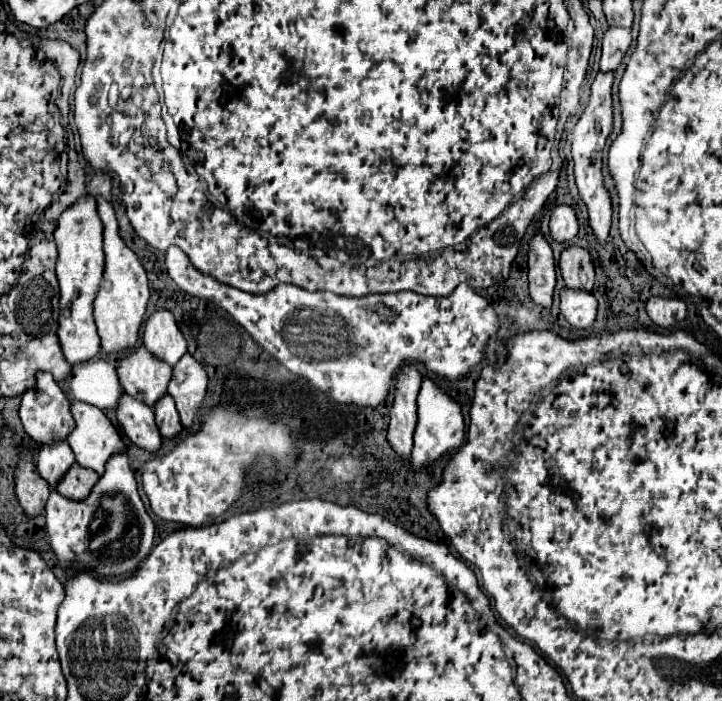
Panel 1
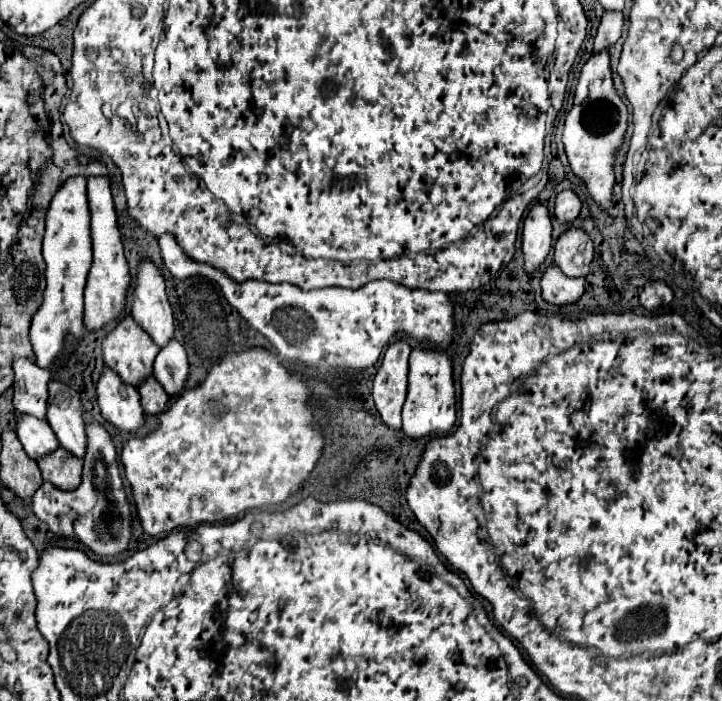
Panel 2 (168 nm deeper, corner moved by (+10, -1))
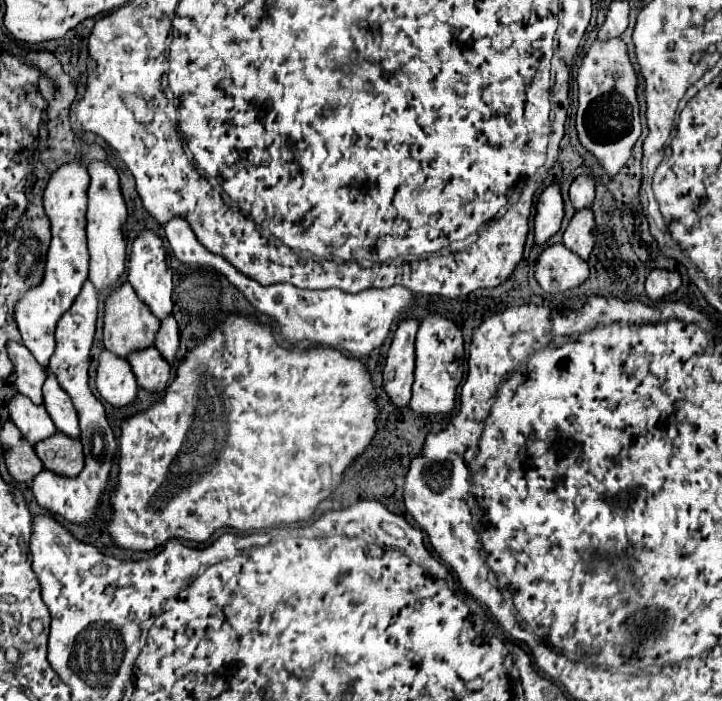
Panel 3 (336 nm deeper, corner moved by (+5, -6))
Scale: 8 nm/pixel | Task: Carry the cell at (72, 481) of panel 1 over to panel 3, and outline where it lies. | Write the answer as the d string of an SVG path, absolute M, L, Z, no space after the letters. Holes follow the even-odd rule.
M57 431L55 437L49 437L49 441L41 441L41 445L35 445L35 451L43 465L55 473L77 477L83 469L81 441L65 437L65 433L61 431Z

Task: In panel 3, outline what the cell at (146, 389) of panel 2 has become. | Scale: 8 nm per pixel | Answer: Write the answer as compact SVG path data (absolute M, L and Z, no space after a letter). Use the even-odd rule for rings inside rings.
M155 347L145 349L145 353L133 353L133 357L127 357L127 361L133 367L139 387L159 393L169 383L171 365L161 357L161 353L157 353Z

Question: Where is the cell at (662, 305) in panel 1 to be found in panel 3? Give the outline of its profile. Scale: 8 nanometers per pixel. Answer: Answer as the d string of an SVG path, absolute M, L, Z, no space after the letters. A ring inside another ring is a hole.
M653 269L647 275L645 281L645 291L649 295L649 299L659 301L663 295L677 291L677 287L681 285L681 277L677 271L667 271L667 269Z

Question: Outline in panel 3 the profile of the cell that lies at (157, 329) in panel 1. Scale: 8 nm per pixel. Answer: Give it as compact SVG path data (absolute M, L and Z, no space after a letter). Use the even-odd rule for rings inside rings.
M143 229L131 247L131 255L129 255L129 283L135 287L139 299L153 311L153 315L157 319L165 319L171 309L173 309L173 301L171 301L171 293L173 293L173 279L171 279L171 267L169 267L169 253L161 241L161 237L151 231L151 229Z

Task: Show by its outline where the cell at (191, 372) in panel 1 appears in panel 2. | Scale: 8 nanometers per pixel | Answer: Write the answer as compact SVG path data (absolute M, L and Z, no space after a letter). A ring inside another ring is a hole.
M172 340L172 344L164 346L154 360L154 378L172 398L184 390L188 374L190 374L190 364L186 358L186 350L180 342Z

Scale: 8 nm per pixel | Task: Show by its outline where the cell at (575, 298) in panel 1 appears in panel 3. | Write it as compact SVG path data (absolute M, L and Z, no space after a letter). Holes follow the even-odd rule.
M563 243L547 245L535 263L535 279L547 293L561 293L581 285L589 277L589 267Z

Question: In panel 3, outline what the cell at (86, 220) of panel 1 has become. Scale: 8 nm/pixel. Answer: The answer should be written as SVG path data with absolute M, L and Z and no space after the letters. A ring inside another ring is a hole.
M63 163L57 171L51 173L47 189L43 193L45 199L45 215L51 219L53 239L47 251L45 277L43 281L25 291L19 297L19 305L15 309L15 321L23 337L23 345L33 353L39 365L47 365L49 357L55 351L55 325L59 317L73 305L79 295L89 265L87 239L85 239L85 211L87 211L87 187L89 173L85 163Z

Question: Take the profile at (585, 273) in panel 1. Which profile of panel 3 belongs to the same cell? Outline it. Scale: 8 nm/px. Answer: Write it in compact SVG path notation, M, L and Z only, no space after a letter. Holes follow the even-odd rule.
M581 209L573 215L569 221L569 227L563 233L563 243L567 249L583 257L585 261L589 259L589 253L595 245L595 221L593 221L593 209Z

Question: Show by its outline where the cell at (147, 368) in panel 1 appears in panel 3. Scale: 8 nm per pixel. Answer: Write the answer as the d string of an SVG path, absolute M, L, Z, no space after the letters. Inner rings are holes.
M127 281L123 285L115 287L109 293L109 297L105 299L103 321L105 321L105 329L103 329L105 331L105 337L103 337L105 349L109 349L111 353L115 353L119 357L127 357L133 351L151 347L155 341L155 335L159 331L159 325L161 325L157 321L157 317L153 317L153 313L149 313L149 307L137 297L135 289Z

